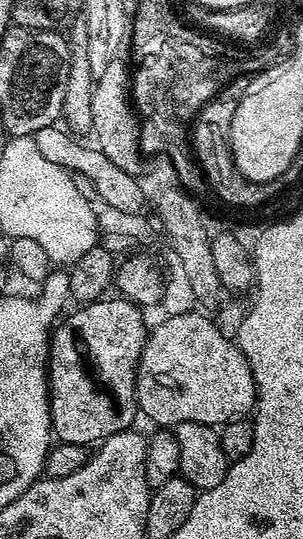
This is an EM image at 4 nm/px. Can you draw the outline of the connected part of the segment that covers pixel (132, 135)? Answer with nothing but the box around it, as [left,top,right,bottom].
[90,60,145,174]

